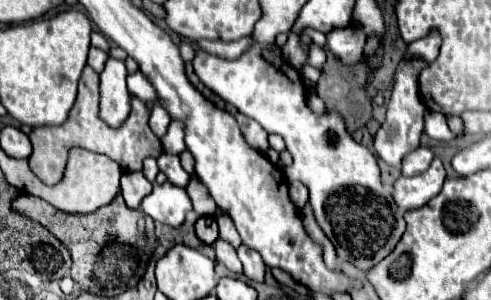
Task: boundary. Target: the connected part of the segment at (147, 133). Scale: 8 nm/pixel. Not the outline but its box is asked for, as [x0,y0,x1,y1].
[27,65,163,185]

